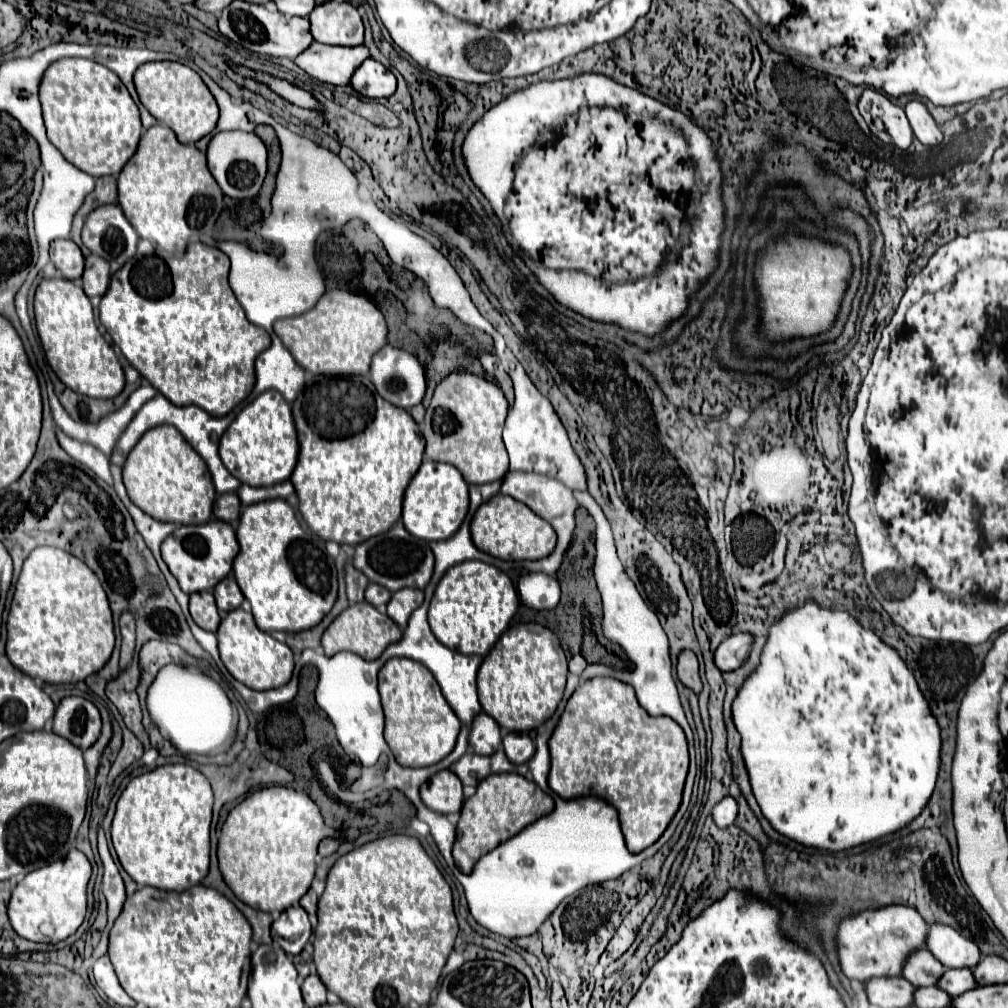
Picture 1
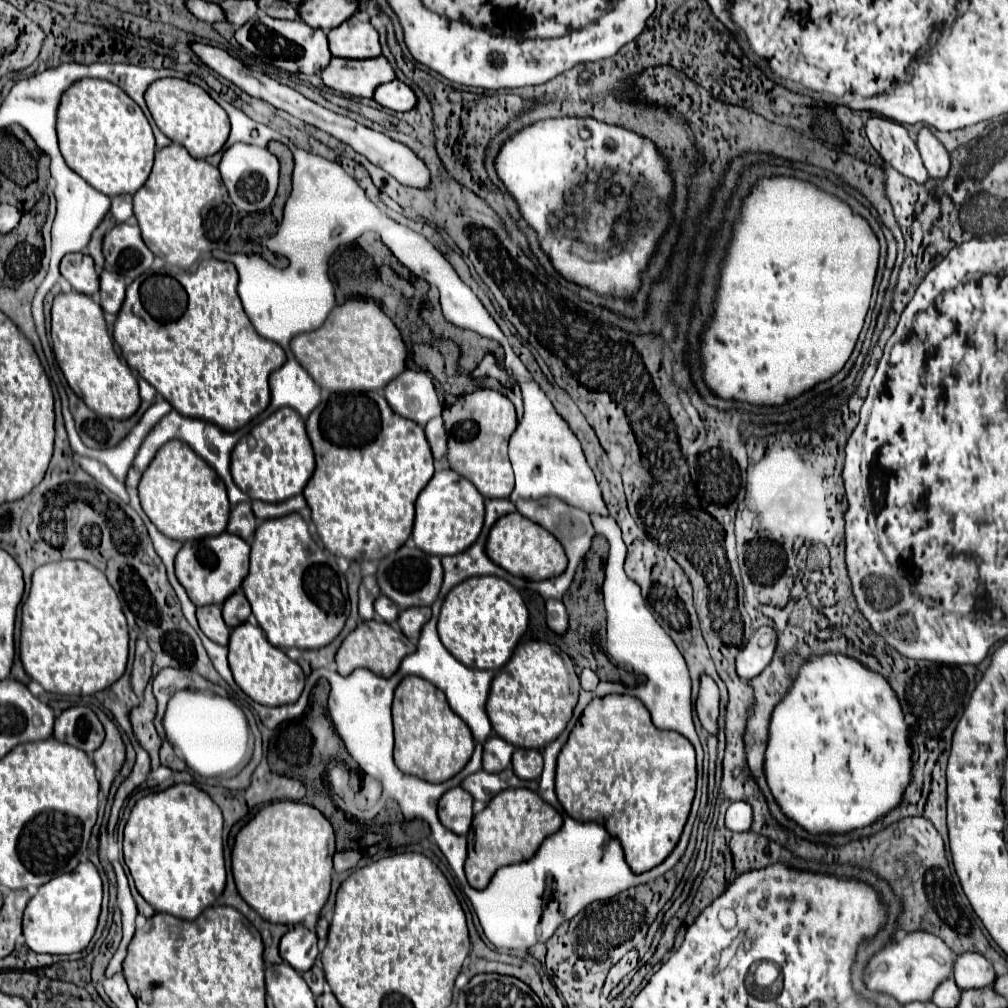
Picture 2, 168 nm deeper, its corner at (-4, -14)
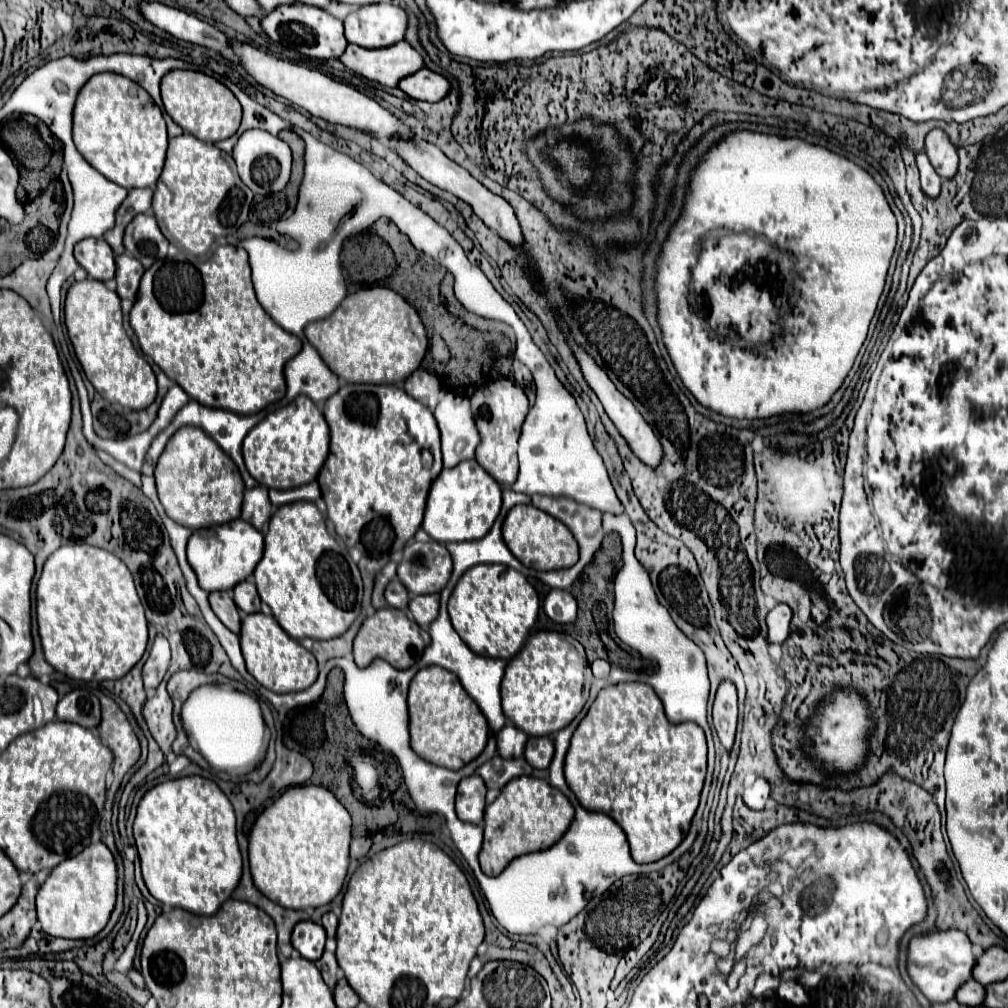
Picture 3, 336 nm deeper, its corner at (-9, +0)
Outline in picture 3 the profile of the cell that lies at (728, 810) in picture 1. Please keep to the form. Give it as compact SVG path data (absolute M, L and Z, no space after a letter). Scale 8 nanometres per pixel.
M757 778L749 788L745 788L743 800L751 810L763 810L769 800L769 792L771 792L769 782L765 778Z

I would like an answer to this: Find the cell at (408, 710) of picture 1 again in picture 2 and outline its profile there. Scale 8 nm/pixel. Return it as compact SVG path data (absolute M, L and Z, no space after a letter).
M406 676L394 690L392 702L394 718L394 762L410 776L418 776L426 782L444 782L458 774L474 752L474 738L470 728L460 716L456 716L442 690L418 676Z

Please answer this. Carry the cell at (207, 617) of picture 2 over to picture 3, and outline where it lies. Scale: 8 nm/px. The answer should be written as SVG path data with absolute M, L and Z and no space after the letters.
M211 592L209 594L209 602L213 612L217 614L217 618L235 634L239 634L241 628L241 618L239 618L239 610L233 602L233 598L227 592Z

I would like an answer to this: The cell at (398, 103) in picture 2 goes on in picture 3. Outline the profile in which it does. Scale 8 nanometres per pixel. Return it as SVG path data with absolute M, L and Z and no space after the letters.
M423 68L423 70L403 78L403 82L399 82L399 88L409 98L425 100L425 102L439 102L449 94L451 82L443 74L437 74L429 68Z

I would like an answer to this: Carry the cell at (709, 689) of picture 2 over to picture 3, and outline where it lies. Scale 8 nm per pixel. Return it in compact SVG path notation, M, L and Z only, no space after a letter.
M723 682L717 690L713 704L713 726L721 744L731 750L737 730L737 690L731 682Z

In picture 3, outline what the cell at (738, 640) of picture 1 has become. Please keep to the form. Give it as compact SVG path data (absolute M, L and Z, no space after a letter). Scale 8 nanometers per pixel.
M777 604L767 614L767 628L769 628L769 642L781 644L789 636L789 624L791 624L791 608L787 604Z

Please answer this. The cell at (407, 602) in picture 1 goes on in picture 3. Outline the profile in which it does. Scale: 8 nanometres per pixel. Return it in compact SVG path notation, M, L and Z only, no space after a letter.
M425 594L425 596L415 596L409 602L409 610L415 618L415 622L419 626L423 626L423 630L429 628L429 624L437 618L439 614L439 596L437 594Z

